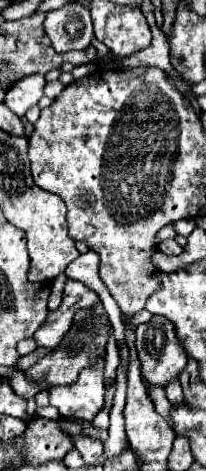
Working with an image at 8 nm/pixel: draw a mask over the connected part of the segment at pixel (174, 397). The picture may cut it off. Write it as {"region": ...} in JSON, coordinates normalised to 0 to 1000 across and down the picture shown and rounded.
{"region":[[[864,805],[835,809],[825,822],[806,822],[806,843],[816,843],[816,851],[825,851],[845,864],[893,860],[893,847],[883,847],[883,822],[874,822],[874,809],[864,809]]]}

